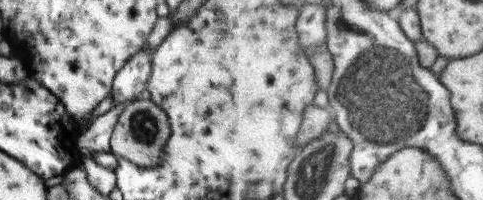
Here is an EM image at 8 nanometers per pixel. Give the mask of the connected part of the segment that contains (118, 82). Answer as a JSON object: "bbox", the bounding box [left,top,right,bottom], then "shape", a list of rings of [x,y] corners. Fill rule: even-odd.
{"bbox":[110,47,151,108],"shape":[[[142,47],[115,73],[110,90],[112,108],[117,104],[132,102],[145,89],[151,70],[150,56]]]}

